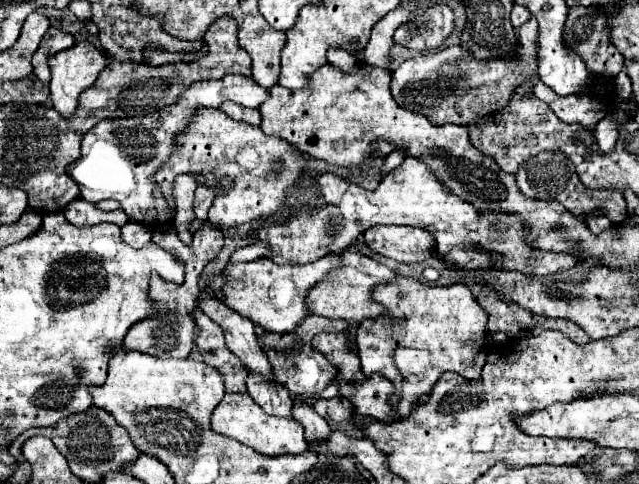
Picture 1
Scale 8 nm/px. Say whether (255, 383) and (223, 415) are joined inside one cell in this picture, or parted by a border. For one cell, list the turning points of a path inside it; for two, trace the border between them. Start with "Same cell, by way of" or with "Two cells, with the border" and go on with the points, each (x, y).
Two cells, with the border (247, 392), (265, 410), (265, 413), (276, 415), (277, 417), (292, 416)

